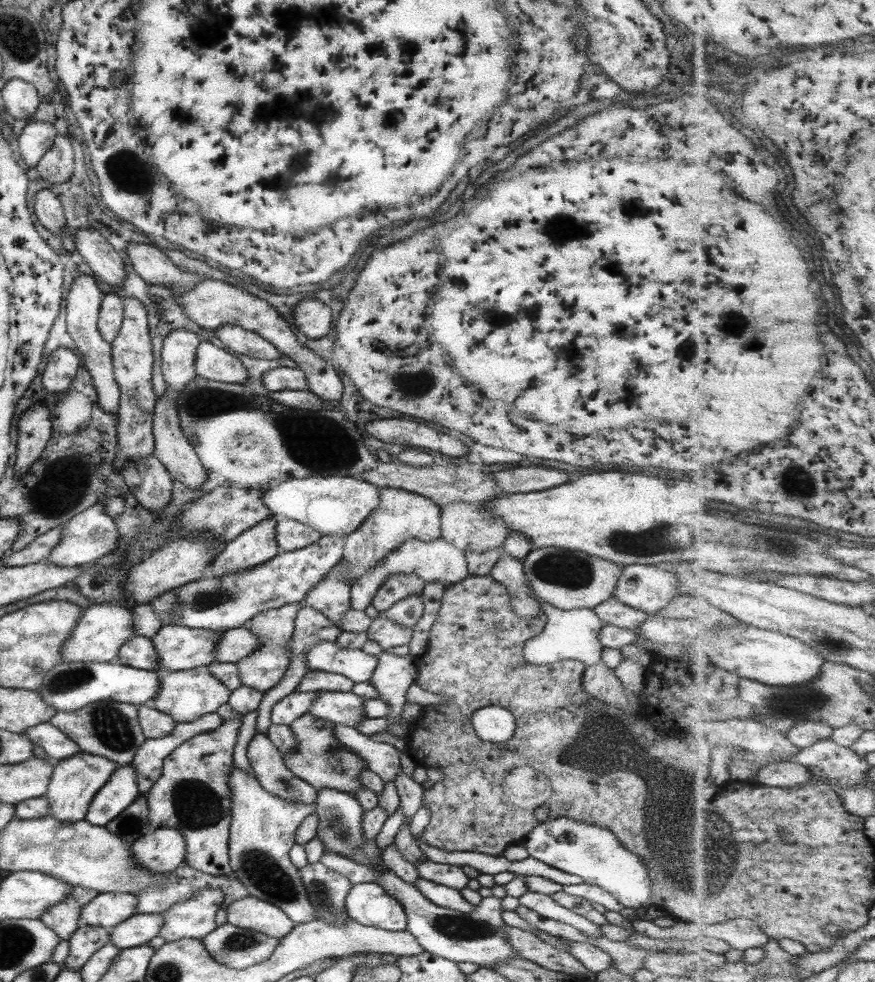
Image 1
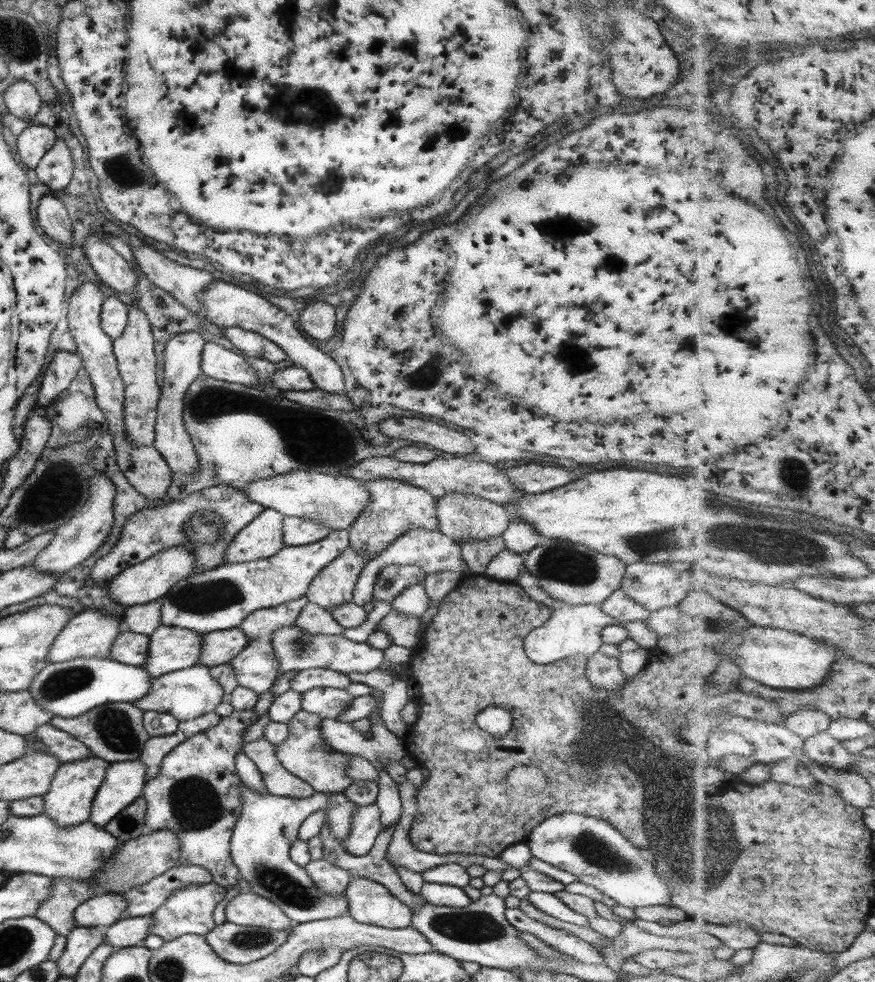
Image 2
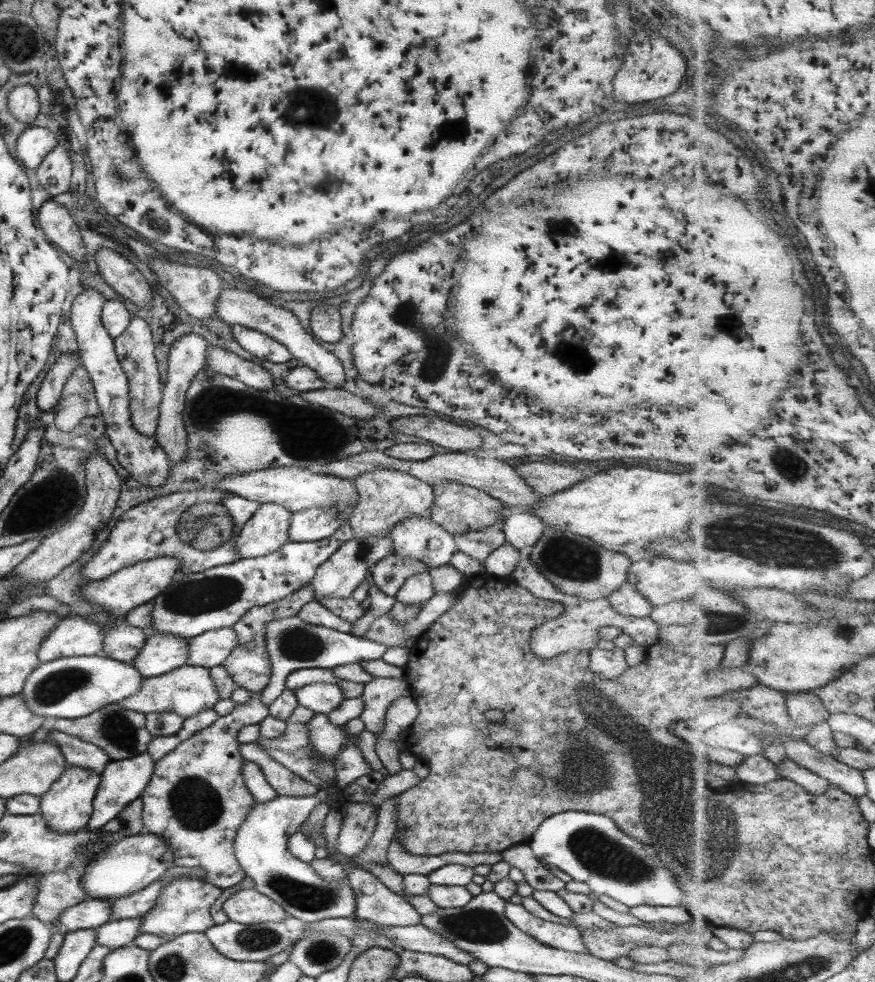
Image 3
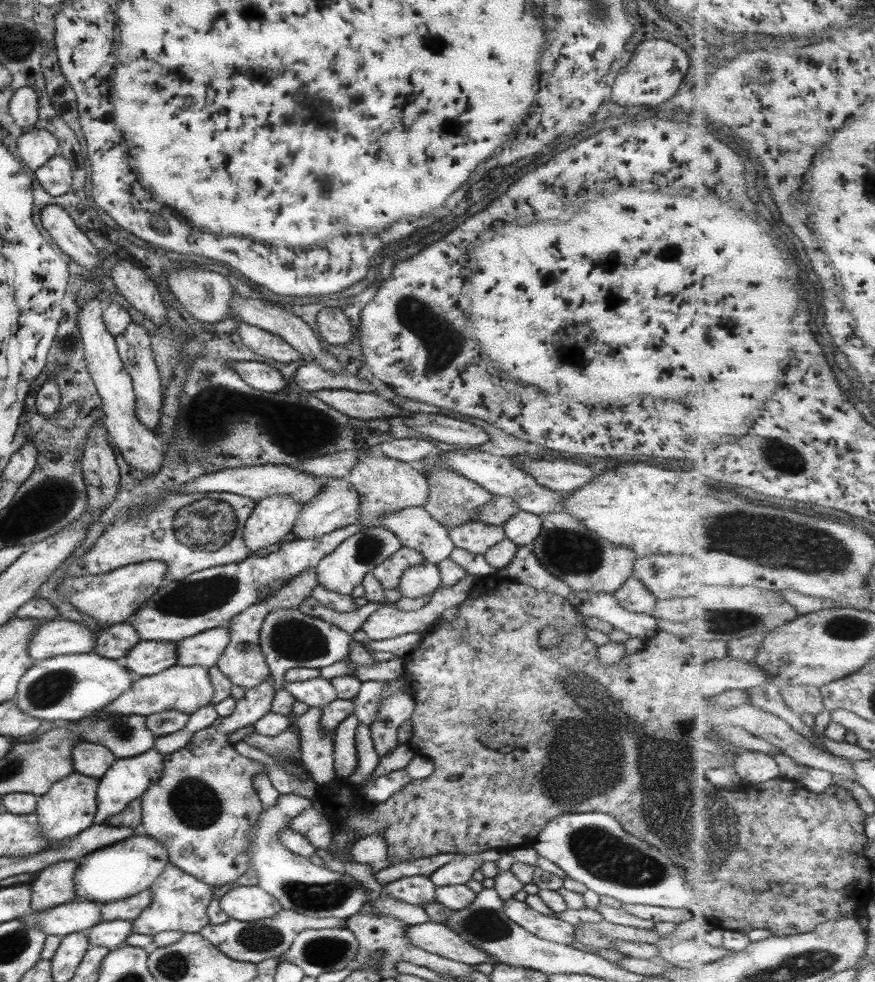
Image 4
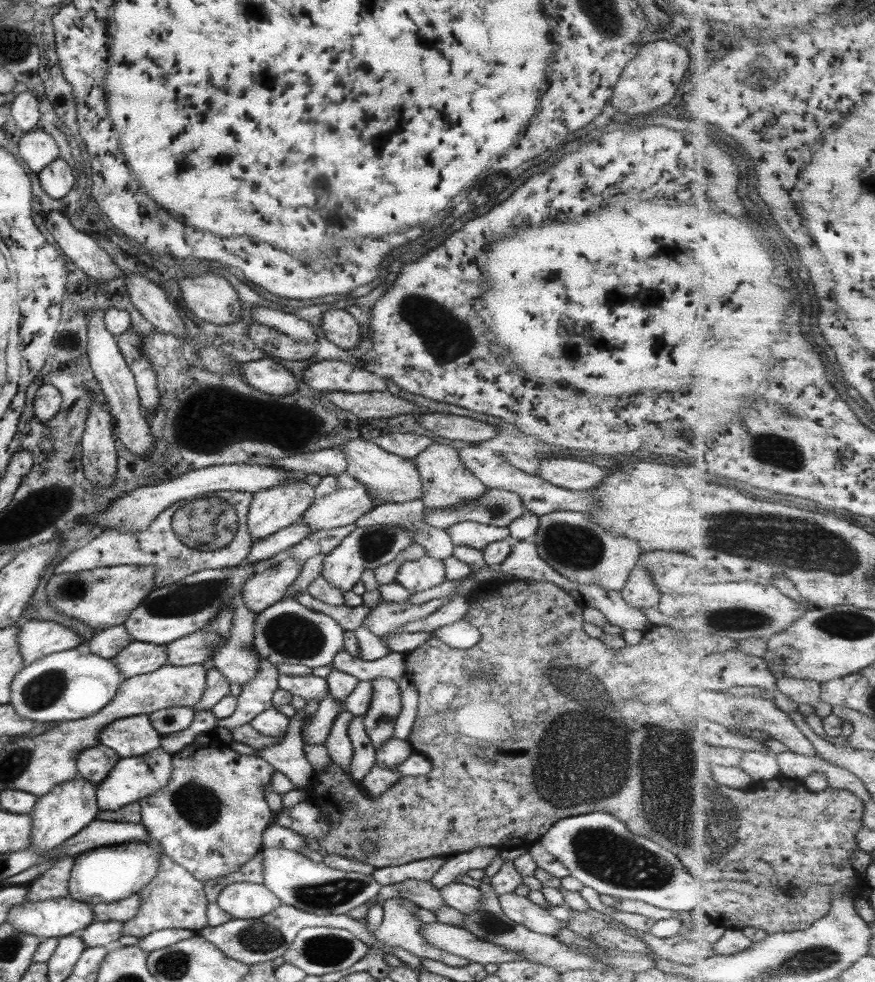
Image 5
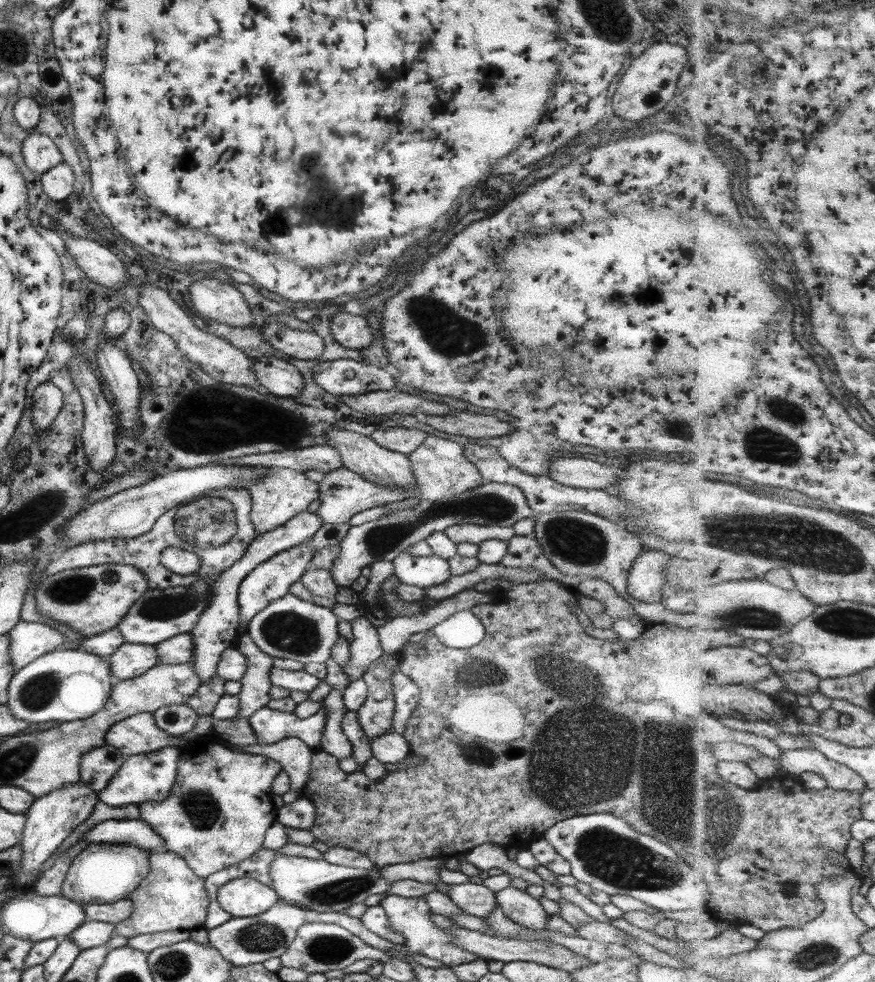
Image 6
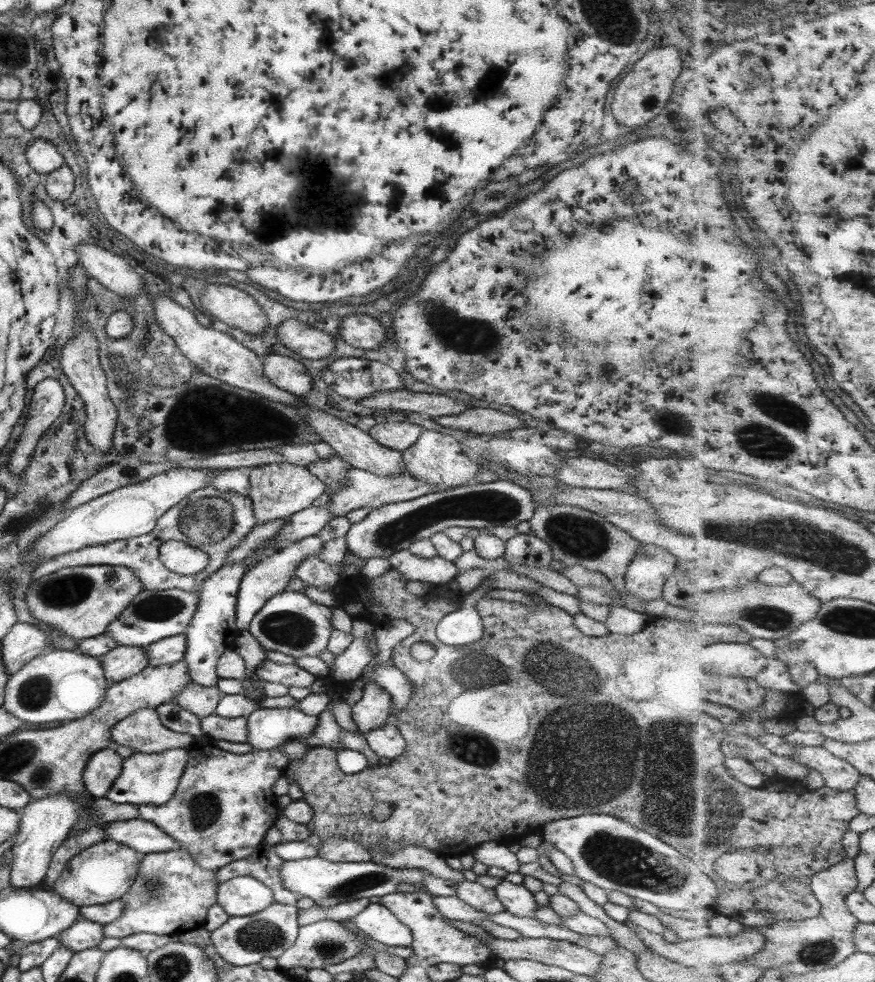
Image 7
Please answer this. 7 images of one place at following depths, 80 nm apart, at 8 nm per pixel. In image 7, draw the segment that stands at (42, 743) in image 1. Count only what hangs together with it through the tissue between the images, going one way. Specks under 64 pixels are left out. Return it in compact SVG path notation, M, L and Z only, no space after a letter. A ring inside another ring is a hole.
M113 747L93 753L83 768L82 780L85 791L94 799L105 797L109 788L113 786L113 780L119 776L121 768L122 759Z

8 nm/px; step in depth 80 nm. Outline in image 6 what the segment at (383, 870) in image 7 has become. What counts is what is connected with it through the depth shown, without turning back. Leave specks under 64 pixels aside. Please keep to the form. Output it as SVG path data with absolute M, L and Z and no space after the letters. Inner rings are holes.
M275 852L269 865L270 888L279 900L294 903L307 910L319 914L326 912L342 912L351 904L363 903L373 894L383 894L389 889L389 883L383 880L374 866L369 870L362 868L349 868L329 864L322 858L311 860L300 856L285 856Z

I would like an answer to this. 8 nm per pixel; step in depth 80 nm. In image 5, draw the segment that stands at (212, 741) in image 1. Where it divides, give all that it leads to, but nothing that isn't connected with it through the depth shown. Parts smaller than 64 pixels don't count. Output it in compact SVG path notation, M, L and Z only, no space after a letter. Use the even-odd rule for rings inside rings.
M260 658L258 663L260 666L258 673L242 686L239 696L236 696L236 707L231 716L216 719L215 727L250 724L254 716L273 708L272 696L278 689L277 668L264 658ZM196 734L193 742L187 745L187 754L185 747L173 753L169 782L138 803L140 824L150 840L161 849L162 854L181 865L195 880L201 883L210 880L213 883L215 878L239 870L262 848L263 832L273 818L263 799L263 788L265 784L269 784L273 768L258 758L239 758L233 750L223 750L223 746L201 748L201 735Z

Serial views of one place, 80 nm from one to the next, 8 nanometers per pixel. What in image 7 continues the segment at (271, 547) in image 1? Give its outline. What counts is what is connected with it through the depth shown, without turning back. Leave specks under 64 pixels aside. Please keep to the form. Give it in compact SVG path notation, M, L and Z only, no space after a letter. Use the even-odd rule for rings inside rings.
M286 462L262 464L246 471L248 478L248 497L252 502L252 511L256 524L286 519L294 512L309 507L325 491L325 485L313 476L305 466Z

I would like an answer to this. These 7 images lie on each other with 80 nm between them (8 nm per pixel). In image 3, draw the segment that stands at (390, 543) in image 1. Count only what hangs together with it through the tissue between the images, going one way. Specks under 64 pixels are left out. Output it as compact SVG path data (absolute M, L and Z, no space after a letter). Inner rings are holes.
M371 468L349 480L354 484L358 497L347 522L353 538L363 540L366 536L388 536L390 530L404 518L421 516L430 519L430 506L433 504L432 487L410 474L393 468Z

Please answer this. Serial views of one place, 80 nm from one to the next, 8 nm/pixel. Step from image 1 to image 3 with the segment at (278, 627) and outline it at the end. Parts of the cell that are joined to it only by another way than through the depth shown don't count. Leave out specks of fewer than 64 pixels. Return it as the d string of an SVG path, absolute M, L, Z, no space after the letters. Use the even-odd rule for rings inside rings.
M306 584L303 588L297 589L297 592L287 595L281 600L273 600L269 604L265 604L265 606L255 605L245 612L235 624L230 626L236 634L237 642L229 656L225 657L221 666L227 671L227 674L233 679L237 687L250 692L261 692L267 686L272 666L266 651L266 636L263 628L270 620L296 615L301 610L301 607L310 600L314 600L314 592L311 585Z

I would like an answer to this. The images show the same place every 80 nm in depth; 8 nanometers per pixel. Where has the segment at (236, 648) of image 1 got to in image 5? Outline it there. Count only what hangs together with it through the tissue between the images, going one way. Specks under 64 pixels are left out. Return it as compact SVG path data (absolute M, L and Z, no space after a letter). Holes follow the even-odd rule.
M198 630L165 644L166 664L171 666L191 666L198 664L208 670L212 667L214 646L220 638L211 631Z

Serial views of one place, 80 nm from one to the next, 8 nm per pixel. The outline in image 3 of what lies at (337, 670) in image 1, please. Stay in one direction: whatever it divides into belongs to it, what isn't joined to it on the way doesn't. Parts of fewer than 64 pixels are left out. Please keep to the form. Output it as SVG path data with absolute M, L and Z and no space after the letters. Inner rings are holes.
M295 614L270 620L263 630L266 636L266 651L272 666L269 682L260 692L261 704L267 707L285 689L284 682L287 675L294 670L301 670L302 668L329 669L344 664L359 663L362 660L377 660L387 649L384 644L351 636L348 632L337 632L316 624L307 624Z

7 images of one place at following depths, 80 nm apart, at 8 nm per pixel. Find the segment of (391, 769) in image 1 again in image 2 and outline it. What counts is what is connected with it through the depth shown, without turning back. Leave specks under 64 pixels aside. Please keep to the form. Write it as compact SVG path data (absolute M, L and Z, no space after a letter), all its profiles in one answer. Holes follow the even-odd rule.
M373 689L370 697L375 700L377 704L377 708L372 712L367 719L369 719L369 723L371 723L371 728L369 728L370 737L364 735L364 733L357 732L352 727L352 723L341 722L337 719L329 719L323 718L320 724L321 738L323 742L327 745L327 748L331 748L333 752L341 753L341 754L357 754L360 758L367 760L373 768L377 771L385 770L385 767L389 765L389 763L399 763L405 754L407 753L403 738L397 738L394 734L391 734L386 728L385 724L380 717L380 708L382 702L382 692L379 690Z

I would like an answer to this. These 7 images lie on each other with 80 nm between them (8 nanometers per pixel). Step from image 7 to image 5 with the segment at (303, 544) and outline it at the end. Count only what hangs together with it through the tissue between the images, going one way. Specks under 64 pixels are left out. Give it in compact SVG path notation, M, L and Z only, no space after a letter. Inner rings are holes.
M286 557L271 568L257 571L255 576L244 582L241 600L253 612L275 604L282 598L284 588L297 576L302 563Z

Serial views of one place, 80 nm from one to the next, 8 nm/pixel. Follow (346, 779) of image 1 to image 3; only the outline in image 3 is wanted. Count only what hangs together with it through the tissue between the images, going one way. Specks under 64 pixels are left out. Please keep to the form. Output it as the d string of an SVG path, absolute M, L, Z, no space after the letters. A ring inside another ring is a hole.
M298 704L297 708L289 716L286 729L281 736L272 739L261 737L255 743L259 745L261 750L265 750L269 758L281 764L289 772L293 772L293 775L305 780L305 783L311 784L313 787L317 787L317 789L324 789L327 788L327 785L329 787L334 786L335 774L333 772L332 762L319 760L317 753L313 753L313 748L311 748L308 724L313 717L314 712Z

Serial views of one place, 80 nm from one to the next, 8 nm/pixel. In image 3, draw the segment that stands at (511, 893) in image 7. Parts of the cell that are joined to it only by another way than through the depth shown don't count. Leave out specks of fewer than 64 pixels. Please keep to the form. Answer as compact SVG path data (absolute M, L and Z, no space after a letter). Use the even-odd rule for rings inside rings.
M505 902L504 915L515 928L519 928L521 932L528 934L541 944L575 954L584 954L587 951L580 932L571 924L565 926L543 920L529 914L521 907L521 904L509 902Z

